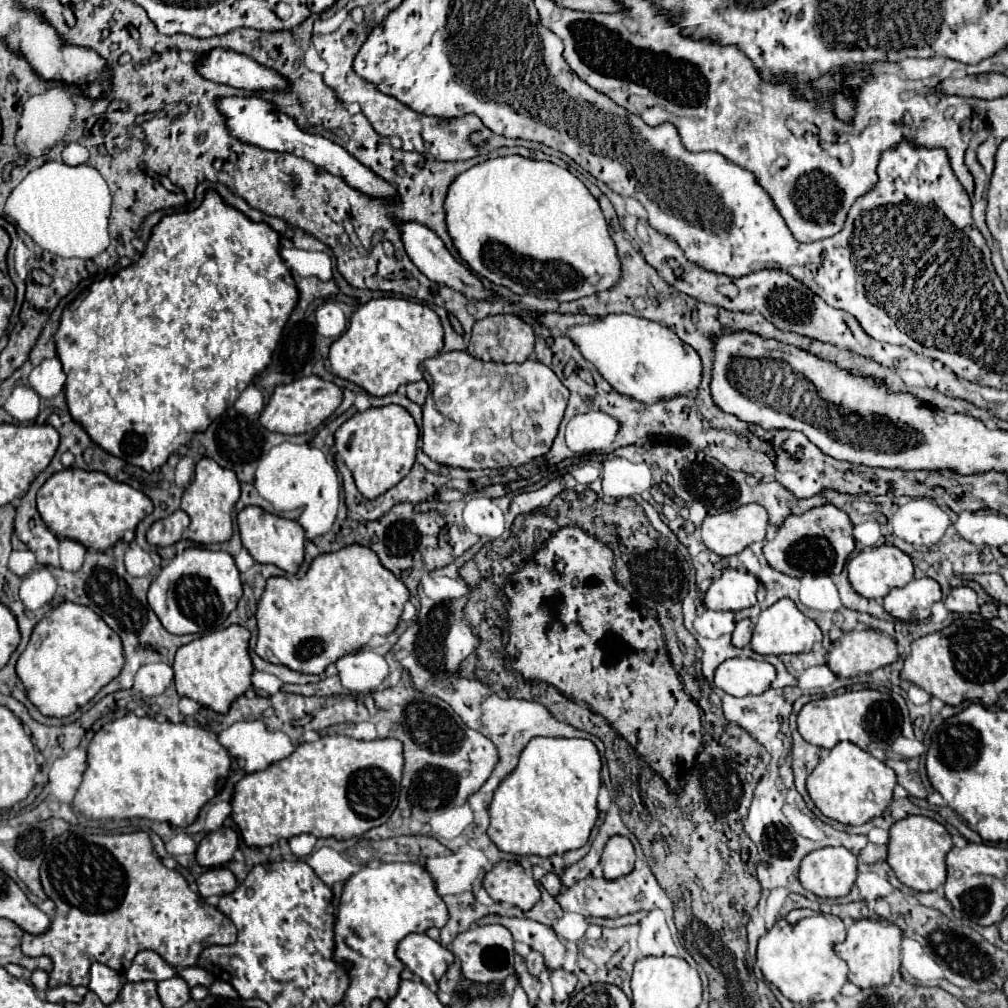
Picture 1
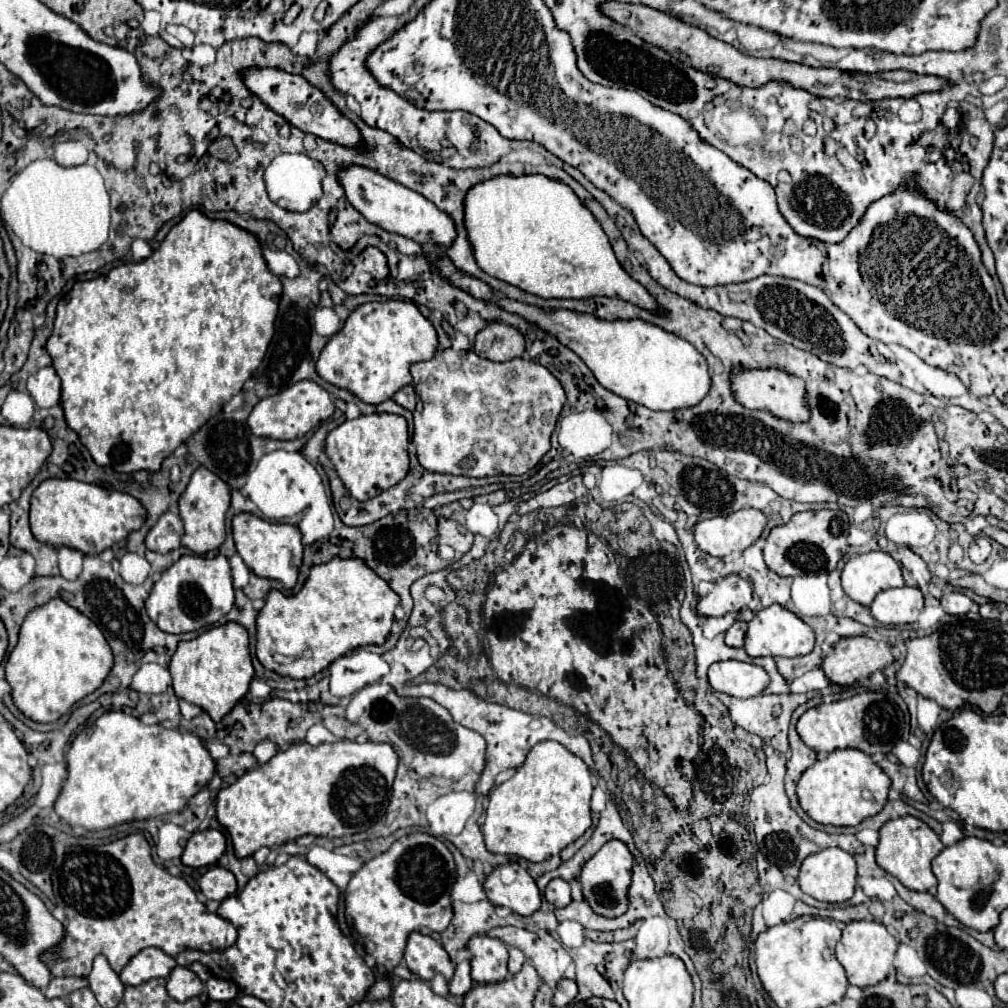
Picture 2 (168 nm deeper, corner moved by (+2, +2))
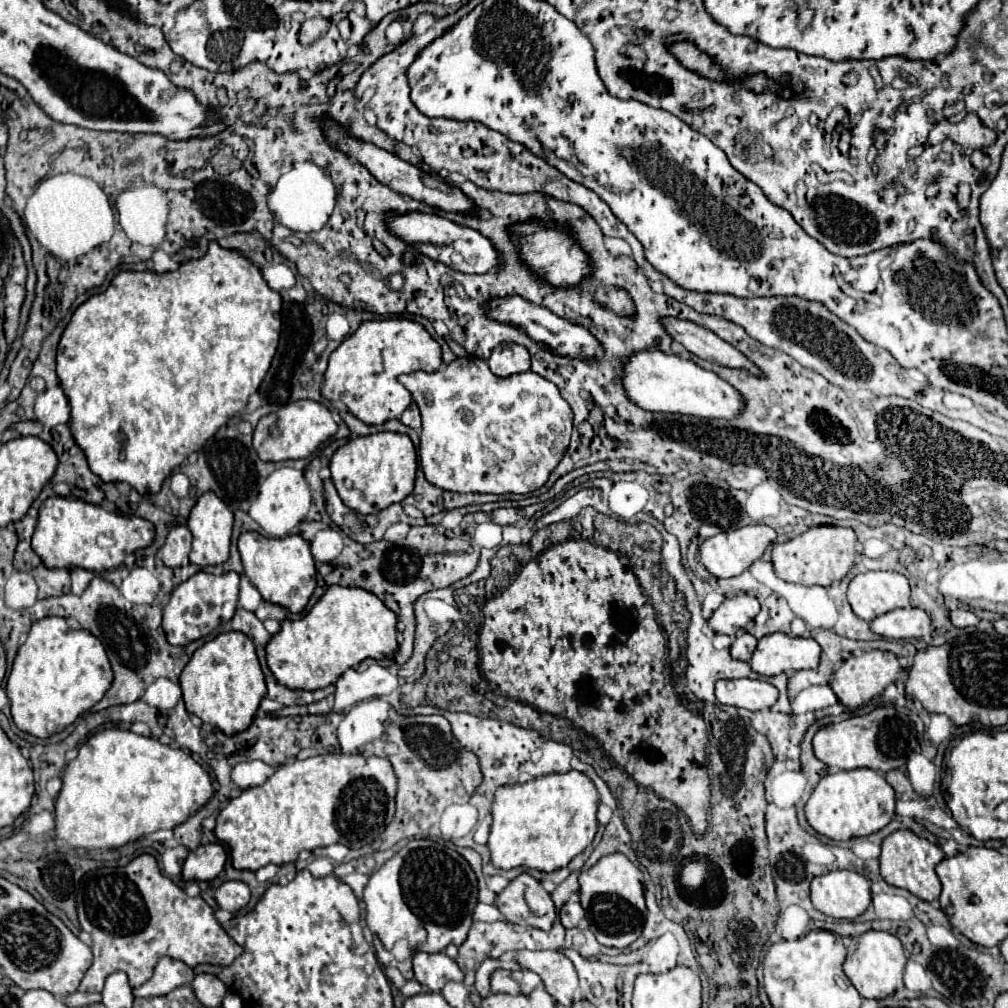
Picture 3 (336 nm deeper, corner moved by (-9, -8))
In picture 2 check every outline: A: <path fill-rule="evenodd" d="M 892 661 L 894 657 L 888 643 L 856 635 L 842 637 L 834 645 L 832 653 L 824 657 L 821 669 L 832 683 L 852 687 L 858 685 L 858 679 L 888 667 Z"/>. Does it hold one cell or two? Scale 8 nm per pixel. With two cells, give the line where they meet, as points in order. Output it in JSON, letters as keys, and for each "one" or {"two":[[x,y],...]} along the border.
{"A":"one"}

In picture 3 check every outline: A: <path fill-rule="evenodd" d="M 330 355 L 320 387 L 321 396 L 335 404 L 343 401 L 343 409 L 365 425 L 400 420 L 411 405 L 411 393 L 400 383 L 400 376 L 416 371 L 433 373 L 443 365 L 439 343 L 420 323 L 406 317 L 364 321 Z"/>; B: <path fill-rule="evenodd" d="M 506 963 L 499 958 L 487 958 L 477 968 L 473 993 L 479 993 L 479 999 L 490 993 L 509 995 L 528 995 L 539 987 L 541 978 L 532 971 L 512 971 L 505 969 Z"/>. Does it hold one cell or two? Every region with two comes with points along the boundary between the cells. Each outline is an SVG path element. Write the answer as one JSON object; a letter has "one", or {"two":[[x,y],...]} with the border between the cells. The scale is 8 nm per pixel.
{"A":"one","B":{"two":[[504,967],[498,968],[490,976],[491,992]]}}

